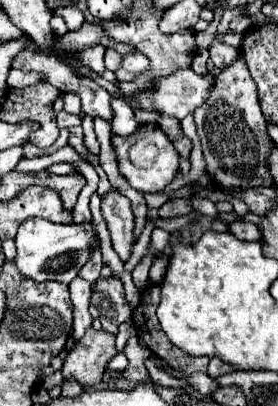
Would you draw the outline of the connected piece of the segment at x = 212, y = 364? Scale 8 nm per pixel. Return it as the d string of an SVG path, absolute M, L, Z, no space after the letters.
M211 357L209 361L209 377L219 377L219 375L225 375L225 373L233 373L237 369L233 369L231 365L225 365L223 361L217 361L217 357Z

